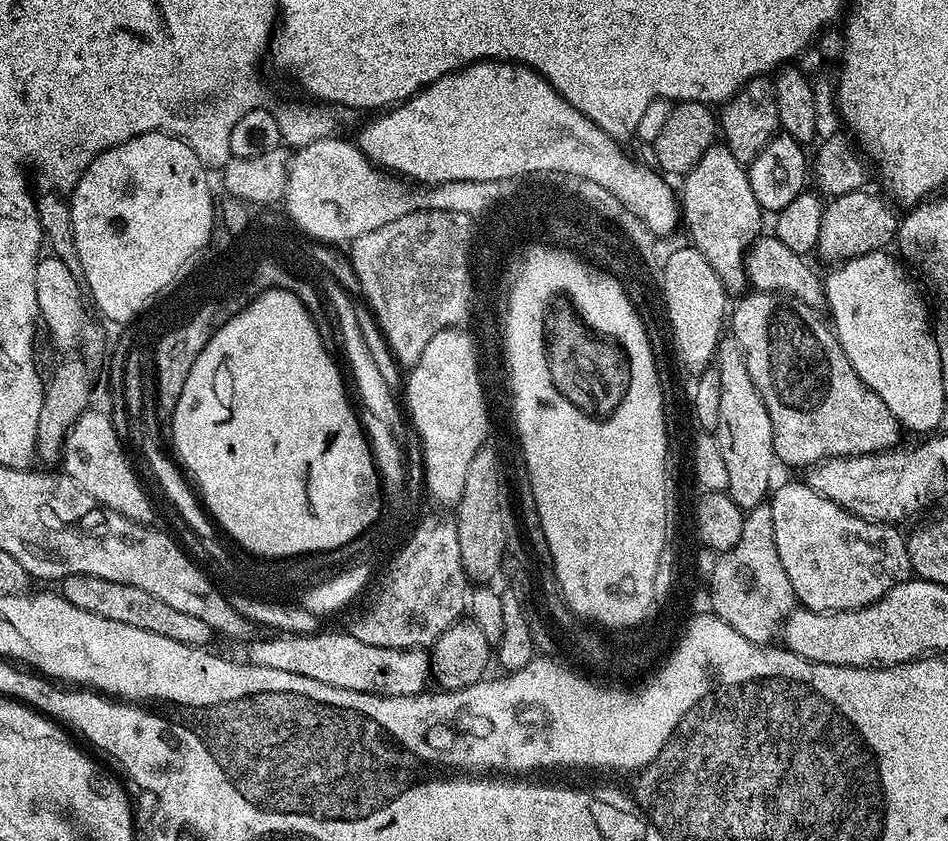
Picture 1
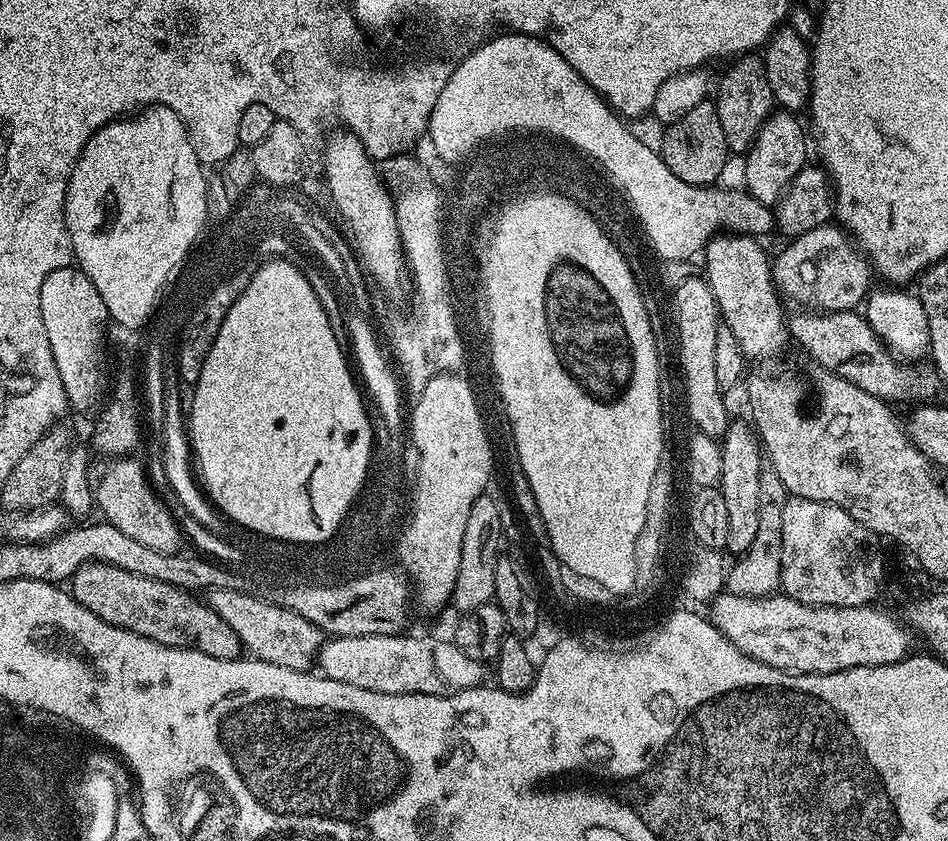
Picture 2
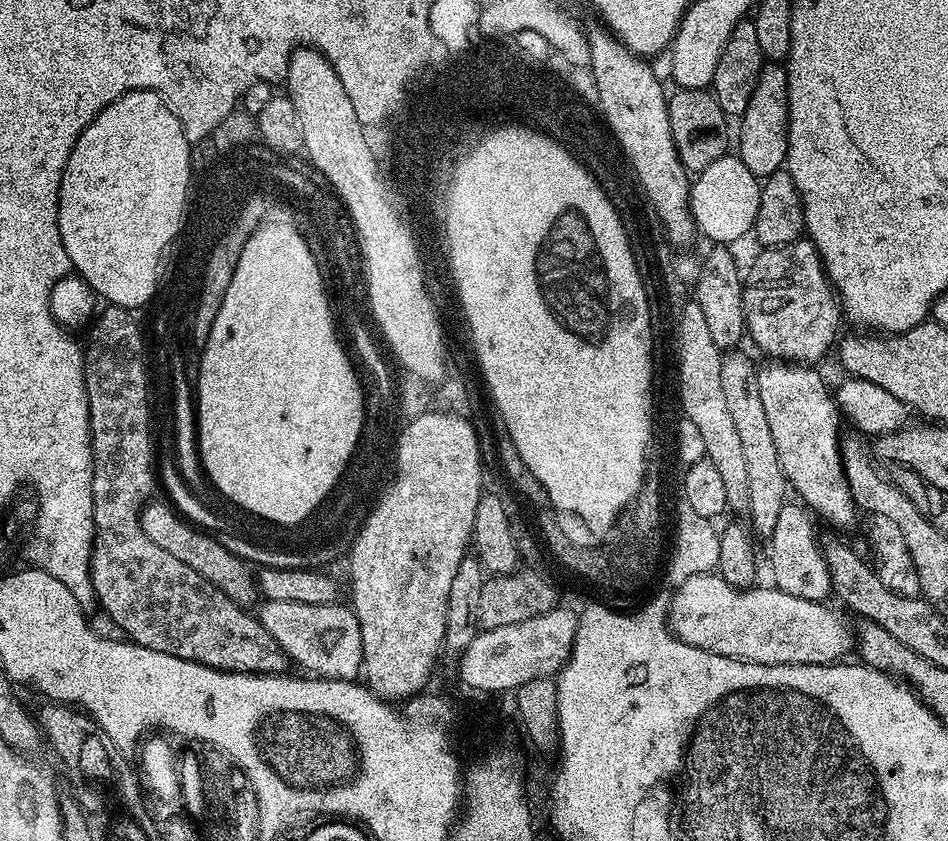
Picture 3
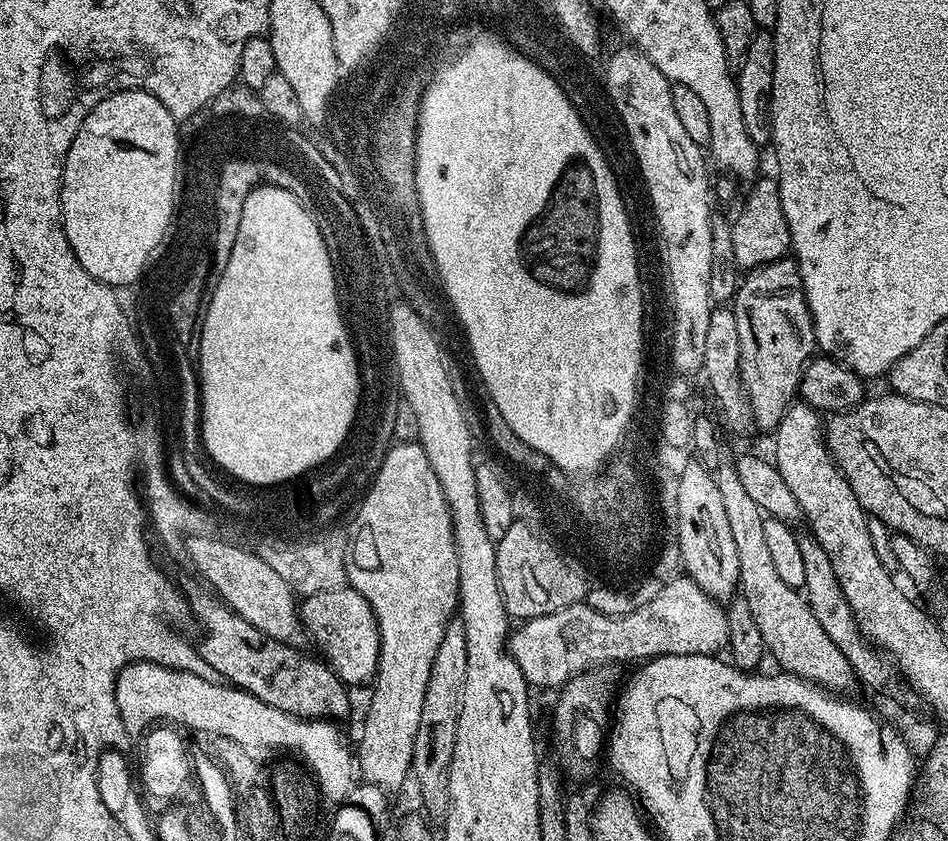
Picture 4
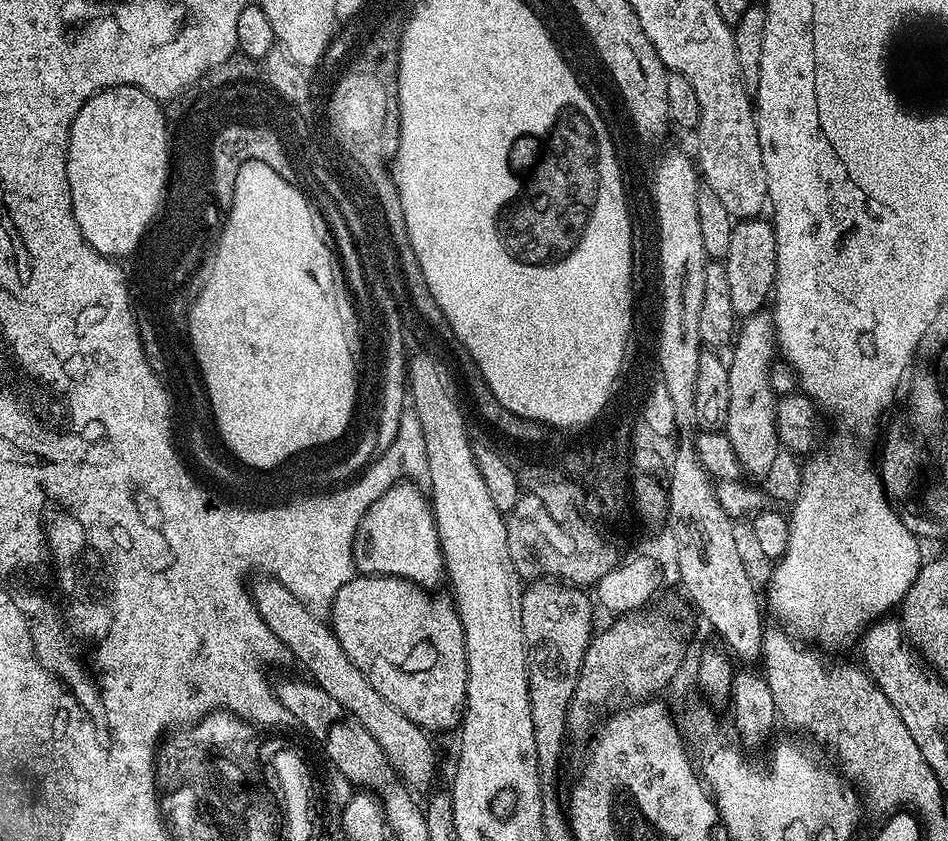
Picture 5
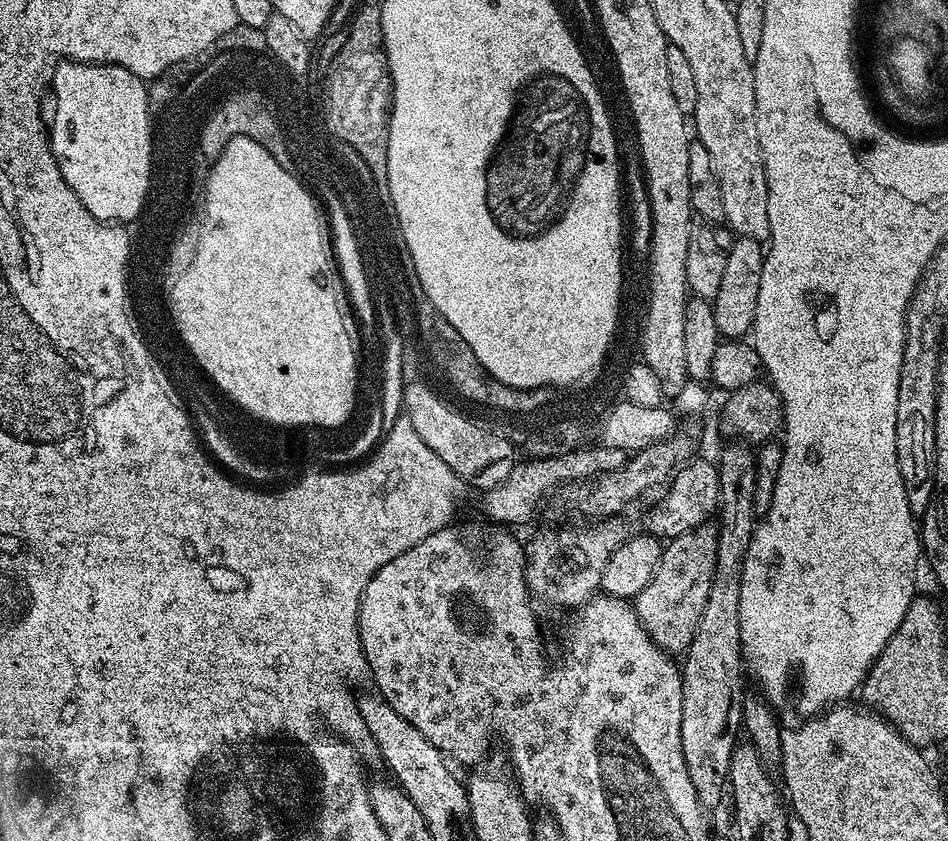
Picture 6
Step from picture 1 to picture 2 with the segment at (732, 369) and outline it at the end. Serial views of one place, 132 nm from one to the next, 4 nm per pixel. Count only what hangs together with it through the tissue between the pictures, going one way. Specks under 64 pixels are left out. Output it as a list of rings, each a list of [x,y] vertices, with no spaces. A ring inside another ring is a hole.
[[[733,419],[724,431],[720,444],[722,454],[722,474],[718,485],[722,498],[726,498],[726,542],[727,551],[739,554],[750,550],[758,530],[758,486],[762,471],[762,448],[751,423]]]

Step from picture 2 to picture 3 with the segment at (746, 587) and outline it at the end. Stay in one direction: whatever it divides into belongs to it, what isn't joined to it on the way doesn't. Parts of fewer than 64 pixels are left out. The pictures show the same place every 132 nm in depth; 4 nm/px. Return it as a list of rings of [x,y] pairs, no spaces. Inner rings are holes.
[[[729,351],[722,359],[722,391],[726,397],[726,407],[730,409],[734,426],[738,430],[745,456],[750,482],[750,526],[757,537],[770,538],[774,534],[778,514],[782,514],[789,499],[790,489],[786,474],[782,474],[782,462],[778,462],[778,450],[774,450],[774,437],[770,434],[770,425],[766,423],[762,394],[758,394],[757,365],[752,365],[751,358],[740,351]]]

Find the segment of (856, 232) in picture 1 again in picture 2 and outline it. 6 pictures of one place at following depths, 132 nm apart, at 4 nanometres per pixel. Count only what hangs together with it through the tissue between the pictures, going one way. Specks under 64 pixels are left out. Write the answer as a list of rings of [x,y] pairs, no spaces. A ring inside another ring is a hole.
[[[829,222],[814,230],[806,230],[800,236],[791,237],[787,243],[771,261],[772,283],[785,301],[797,300],[800,303],[797,305],[821,312],[850,312],[861,307],[862,301],[869,295],[868,283],[874,280],[874,273],[868,257],[856,247],[852,237],[843,227]]]

